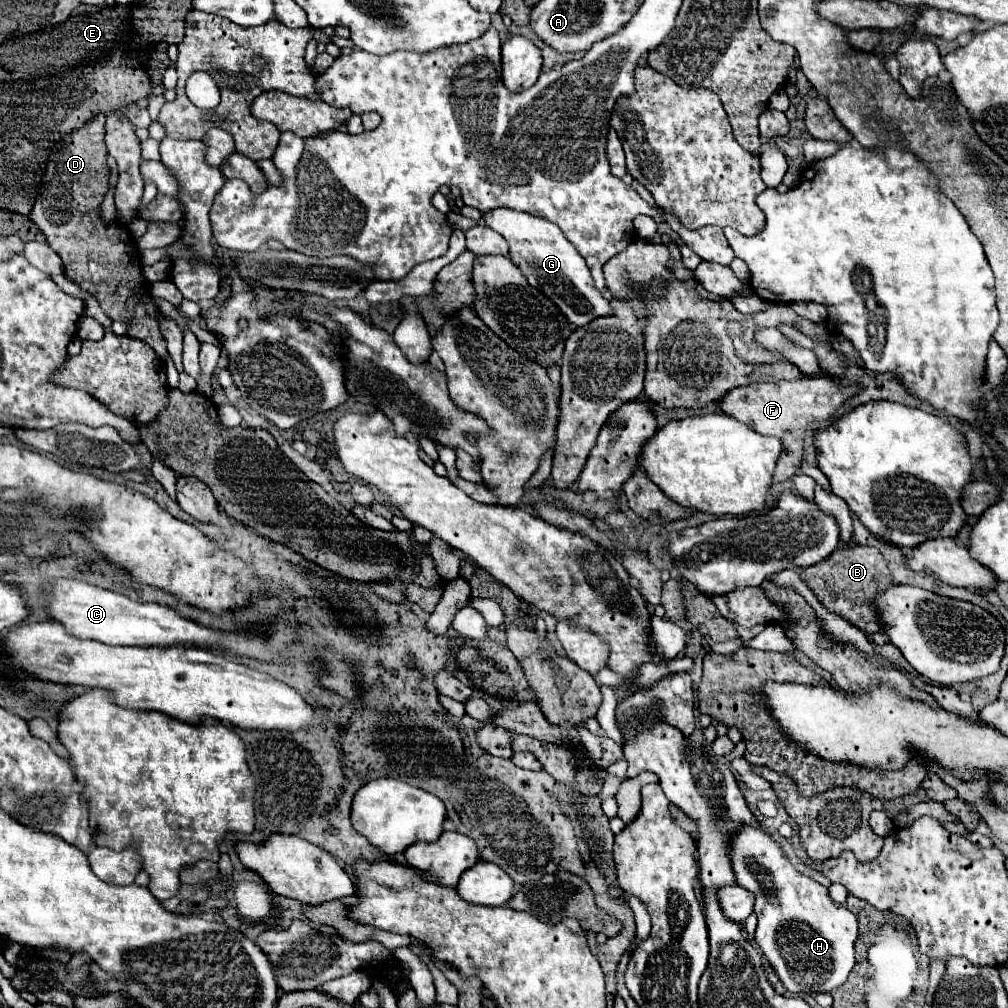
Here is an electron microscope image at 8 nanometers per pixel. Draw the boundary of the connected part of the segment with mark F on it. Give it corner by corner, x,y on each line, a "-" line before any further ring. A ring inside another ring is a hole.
802,377
798,381
776,381
776,383
752,383
746,387
732,389
722,399
722,411
742,423
746,423
756,433
776,435
784,441
784,451
780,455
776,467
776,481
784,481
798,473
798,467
804,459
804,433
806,429
820,429
828,417
844,405
844,401
852,399
864,391
864,385
852,383
842,387
834,377

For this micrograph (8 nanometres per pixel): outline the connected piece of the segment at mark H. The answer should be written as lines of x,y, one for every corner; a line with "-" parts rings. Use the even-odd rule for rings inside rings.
762,823
758,825
742,825
730,839
730,861
732,871
736,875
736,883
754,893
754,913
758,917
758,929
756,929
756,945
760,947
762,955
768,959
768,963
774,967
778,979
792,995
818,995
818,993
830,993
836,987
844,985
852,967
854,967
854,941
858,937
858,919
852,911
848,911
844,905
836,905
832,897
828,895
828,887
816,883
812,877
802,875
794,869
790,859
786,857
784,849
776,839
772,837
770,829

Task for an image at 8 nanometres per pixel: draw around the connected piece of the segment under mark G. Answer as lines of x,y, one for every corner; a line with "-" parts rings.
494,209
482,215
484,223
498,231
510,245
510,259
522,269
530,285
538,287
546,297
550,297
560,311
576,327
586,327
592,319
612,315
610,299
606,299
592,281
592,275
586,267
586,261
564,237
564,233
550,221
534,217
528,213
518,213
512,209

